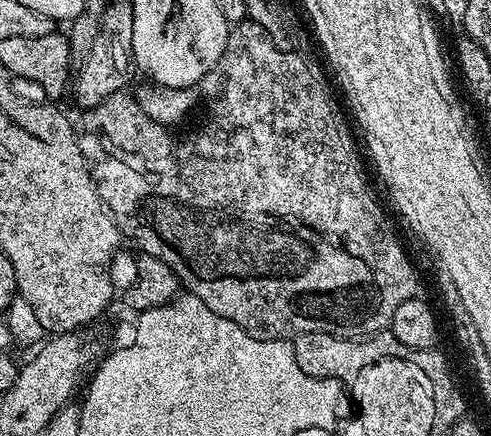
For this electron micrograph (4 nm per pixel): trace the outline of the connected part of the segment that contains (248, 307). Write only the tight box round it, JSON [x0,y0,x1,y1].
[78,20,420,341]

